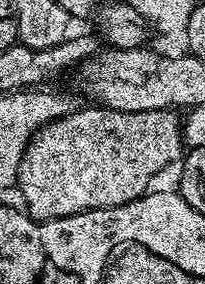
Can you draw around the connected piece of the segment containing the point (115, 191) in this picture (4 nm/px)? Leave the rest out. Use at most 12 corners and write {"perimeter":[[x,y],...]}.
{"perimeter":[[71,110],[39,127],[31,219],[119,207],[183,158],[177,110]]}

